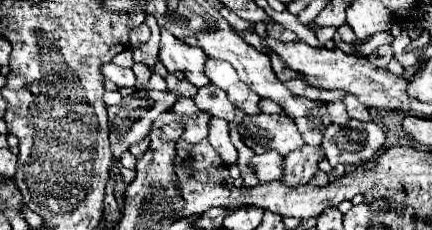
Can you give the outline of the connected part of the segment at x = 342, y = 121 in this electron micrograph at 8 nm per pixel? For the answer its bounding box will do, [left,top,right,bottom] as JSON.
[326,101,350,125]

